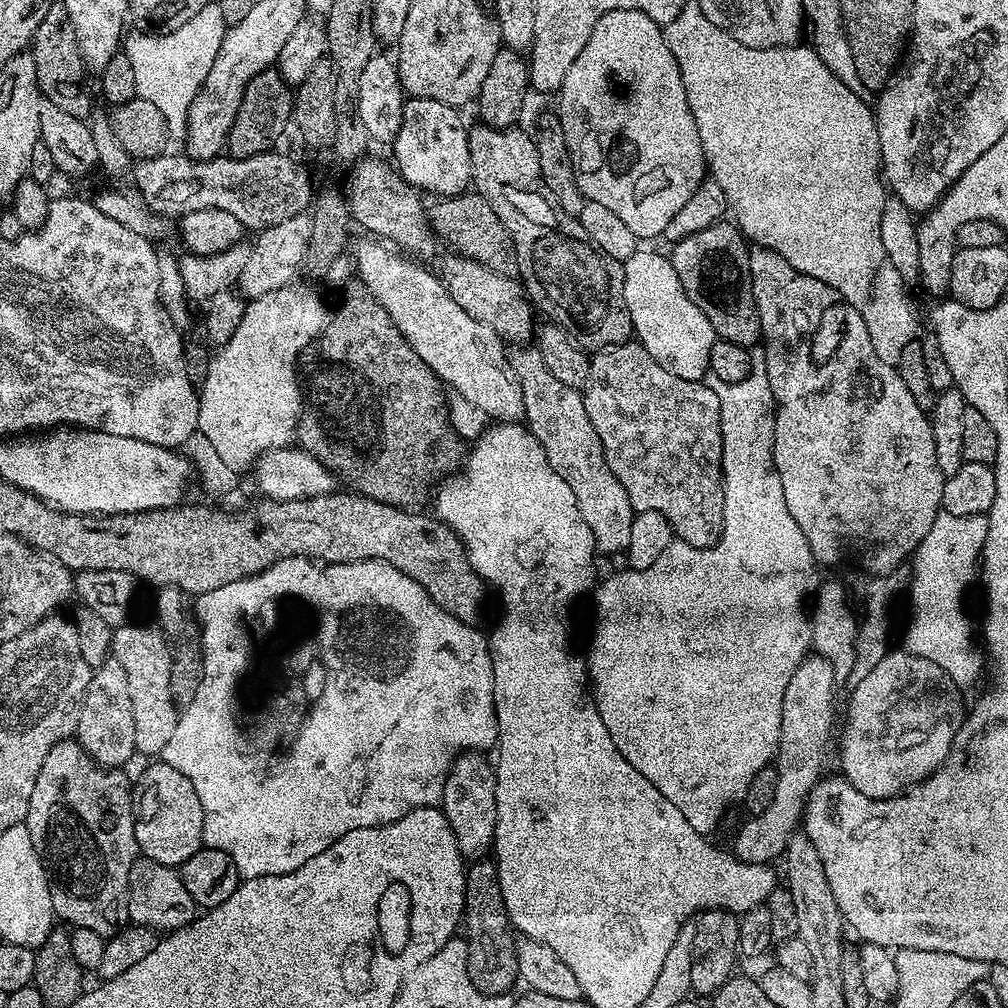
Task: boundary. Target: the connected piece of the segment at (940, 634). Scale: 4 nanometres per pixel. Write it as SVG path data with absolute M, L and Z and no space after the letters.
M941 510L910 560L912 613L904 632L903 651L938 662L961 690L974 687L980 676L980 660L972 649L972 624L964 613L964 595L975 580L977 583L987 530L987 515L959 516Z

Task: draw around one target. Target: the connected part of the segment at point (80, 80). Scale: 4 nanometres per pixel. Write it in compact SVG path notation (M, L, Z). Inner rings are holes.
M54 2L50 10L46 10L46 18L42 18L38 30L32 35L30 51L34 58L34 66L38 70L41 97L47 103L66 110L66 114L74 114L81 118L91 116L94 100L93 97L88 97L88 92L84 89L86 69L63 3Z

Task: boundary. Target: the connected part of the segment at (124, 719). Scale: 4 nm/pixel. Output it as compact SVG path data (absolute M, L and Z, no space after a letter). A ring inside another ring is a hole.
M115 658L105 660L100 668L93 671L90 686L84 691L75 739L80 741L80 745L87 750L90 758L94 758L94 762L104 768L123 769L124 763L131 756L137 755L134 742L134 706L130 706L130 682L126 682L126 670L122 670L122 662L118 662Z

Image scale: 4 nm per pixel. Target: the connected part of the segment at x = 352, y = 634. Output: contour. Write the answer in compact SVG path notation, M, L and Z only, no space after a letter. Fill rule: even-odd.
M291 556L285 560L274 562L265 572L259 572L257 576L249 576L247 580L230 582L226 586L218 586L218 590L210 590L206 594L195 597L194 600L194 620L200 626L201 650L204 658L204 677L198 692L194 695L194 700L179 713L174 734L170 734L170 742L166 742L162 753L163 763L174 766L186 778L190 778L192 791L198 794L200 799L200 811L202 813L202 840L207 847L217 848L230 858L234 858L234 866L238 866L241 877L253 880L259 876L281 876L287 872L298 870L310 858L314 858L333 844L340 836L344 836L350 830L359 828L380 828L383 824L394 822L402 818L406 813L414 808L430 808L441 803L443 798L444 783L447 780L448 772L452 769L458 755L465 750L487 750L491 749L498 740L498 726L496 725L496 706L494 704L494 682L492 681L492 656L488 652L489 637L484 636L479 631L479 627L463 624L454 614L450 614L444 609L443 603L437 597L426 594L414 578L402 574L390 562L381 560L355 560L349 564L323 564L315 560L309 560L307 556ZM252 636L256 640L265 640L268 644L260 644L256 648L256 661L252 661L252 652L248 649L248 643Z

